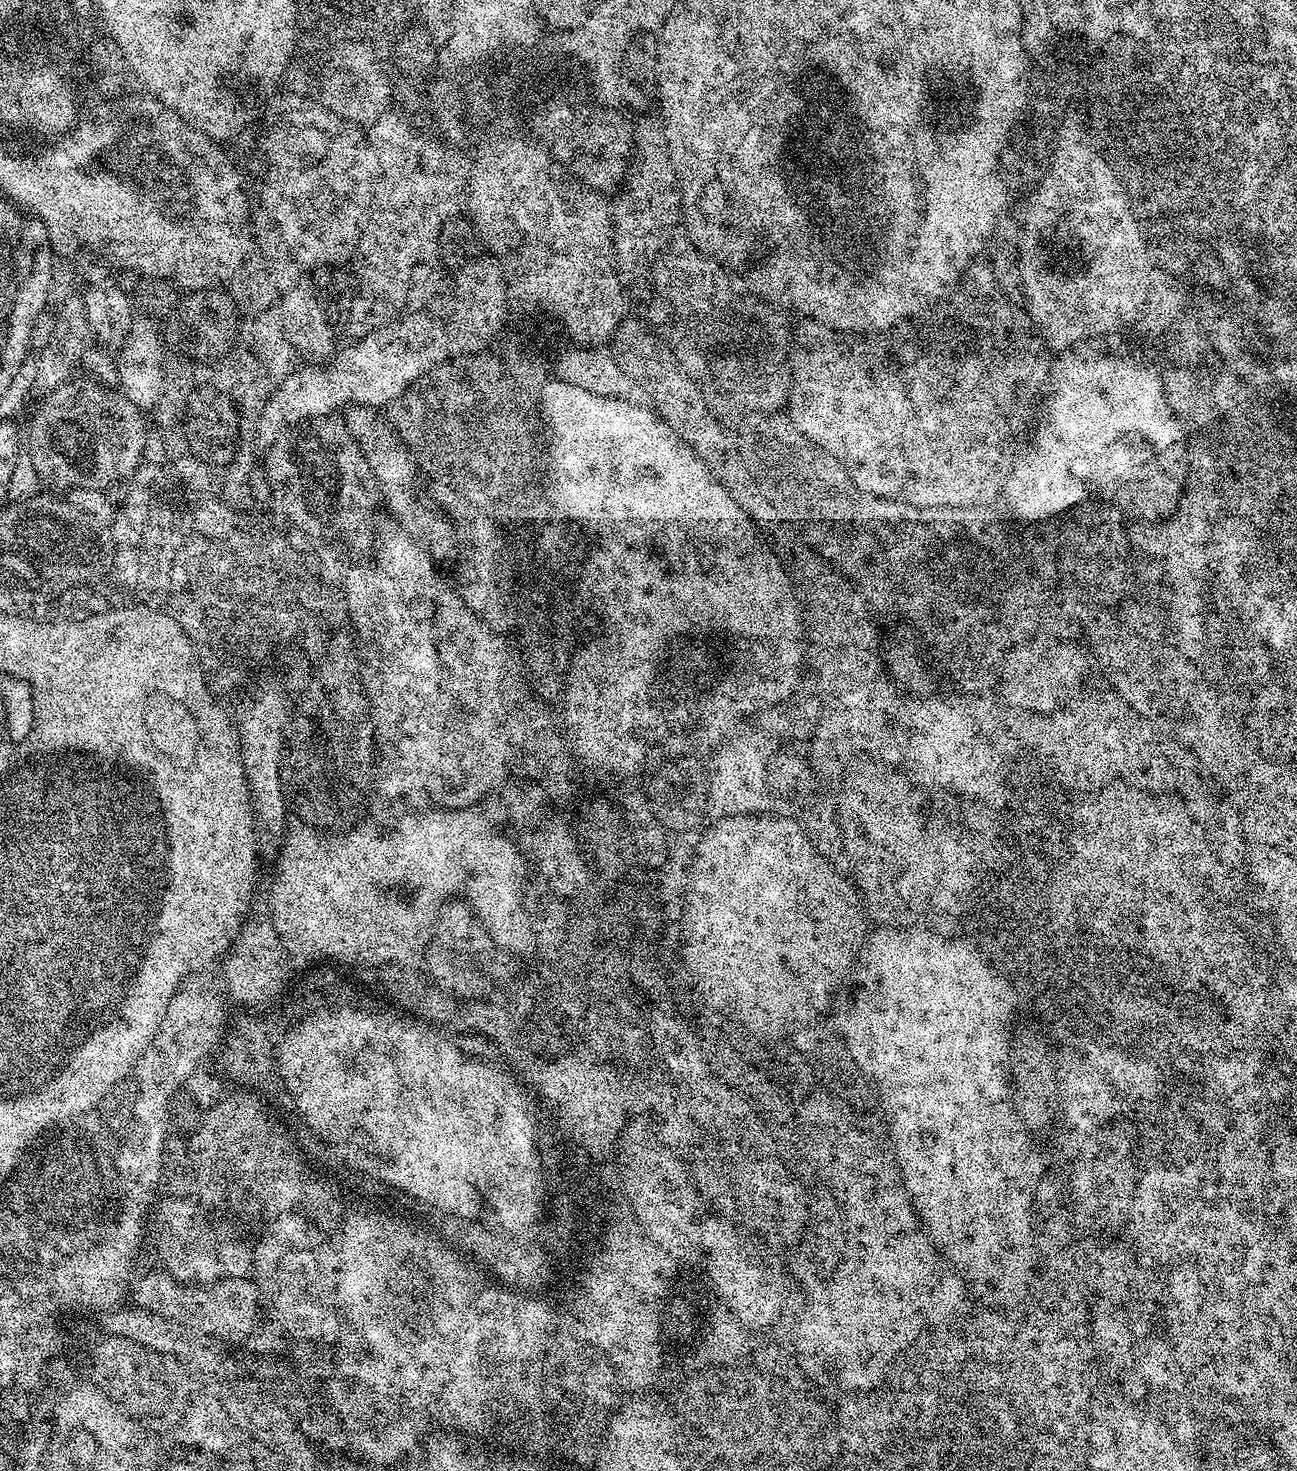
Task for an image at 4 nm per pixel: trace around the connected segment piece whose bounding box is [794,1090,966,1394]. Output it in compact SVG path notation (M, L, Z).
M812 1090L804 1096L805 1100L798 1104L798 1120L800 1116L800 1140L804 1143L804 1152L808 1155L808 1160L812 1163L812 1168L816 1171L819 1183L832 1193L832 1197L840 1203L840 1209L844 1215L844 1249L842 1258L838 1262L836 1269L819 1284L811 1289L812 1292L804 1300L804 1305L800 1308L800 1317L796 1320L796 1348L794 1355L800 1364L800 1369L804 1371L805 1377L809 1381L821 1384L824 1388L841 1388L841 1393L866 1392L876 1390L885 1383L888 1368L902 1354L918 1334L927 1332L930 1328L938 1328L947 1325L947 1320L952 1320L964 1308L964 1296L966 1300L966 1285L955 1268L949 1266L942 1259L939 1252L934 1250L934 1245L924 1231L919 1218L916 1216L916 1208L912 1205L910 1194L906 1190L904 1180L900 1177L900 1167L896 1164L896 1155L892 1149L892 1142L888 1139L888 1125L884 1123L879 1115L867 1116L864 1112L859 1112L855 1103L840 1099L833 1092L823 1090Z

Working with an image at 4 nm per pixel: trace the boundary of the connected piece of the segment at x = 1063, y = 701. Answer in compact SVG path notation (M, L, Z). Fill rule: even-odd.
M1043 636L1025 640L1006 654L1004 664L1000 667L998 692L1010 706L1038 706L1041 712L1056 712L1060 708L1067 708L1083 693L1080 691L1088 676L1088 664L1090 668L1085 649L1079 643L1076 645L1068 640Z

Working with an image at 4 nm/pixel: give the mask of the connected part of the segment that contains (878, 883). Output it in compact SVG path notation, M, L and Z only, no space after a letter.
M857 758L848 765L847 772L842 777L838 792L838 811L840 813L840 829L842 830L842 842L848 855L847 867L852 867L851 875L860 893L860 898L864 902L867 915L871 917L877 925L885 928L924 928L927 932L943 932L945 934L955 933L955 928L968 916L968 911L972 908L972 899L976 895L981 895L980 886L987 885L988 871L992 868L992 863L996 860L996 847L1000 844L1000 815L997 809L982 804L978 800L970 800L967 796L955 796L952 792L937 791L936 796L931 800L929 793L920 785L912 781L912 777L900 772L891 763L880 758Z

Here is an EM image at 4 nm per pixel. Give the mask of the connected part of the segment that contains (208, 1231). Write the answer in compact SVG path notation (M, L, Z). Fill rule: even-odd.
M168 1196L159 1201L158 1212L159 1208L162 1230L160 1256L165 1271L183 1284L212 1284L221 1279L225 1270L220 1261L221 1249L216 1248L216 1232L208 1221L209 1213L187 1196Z

